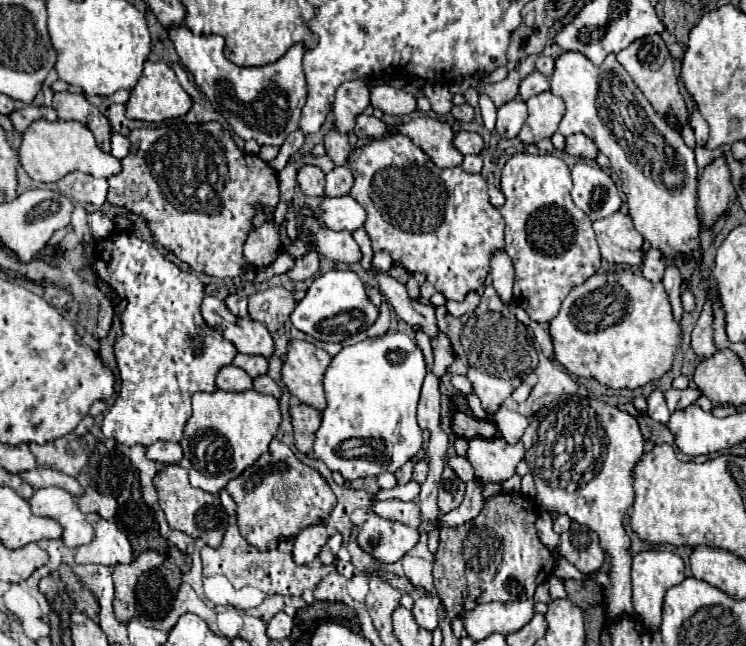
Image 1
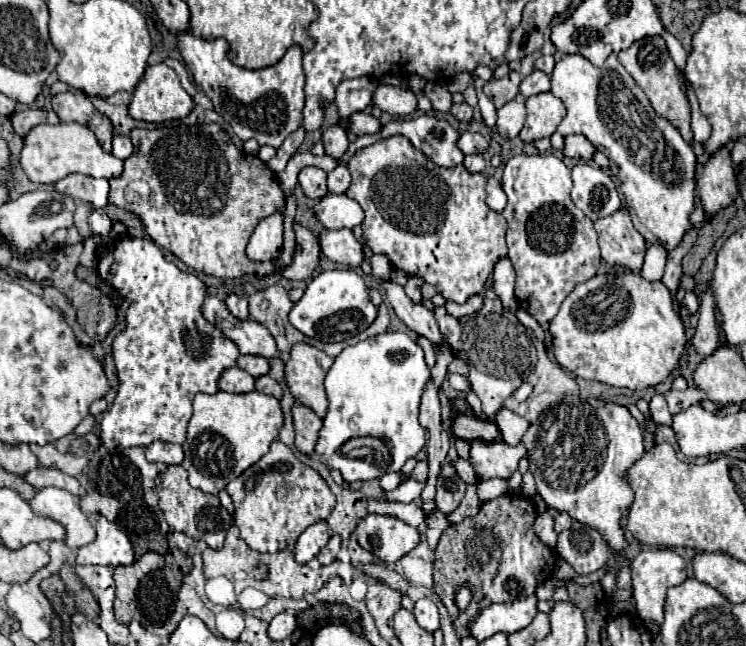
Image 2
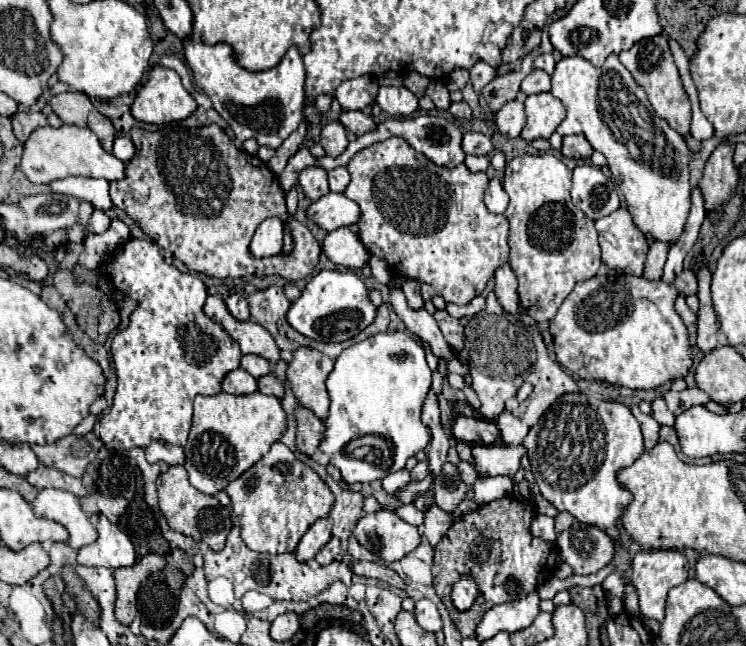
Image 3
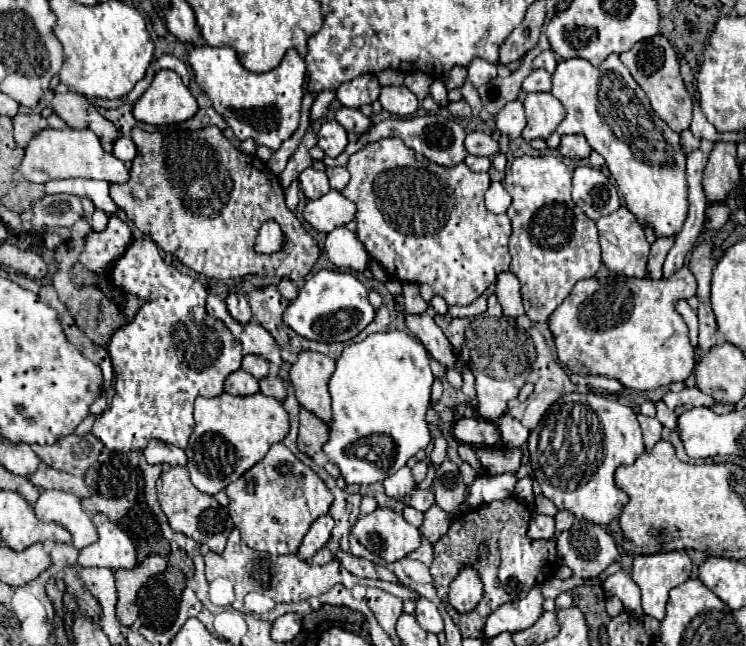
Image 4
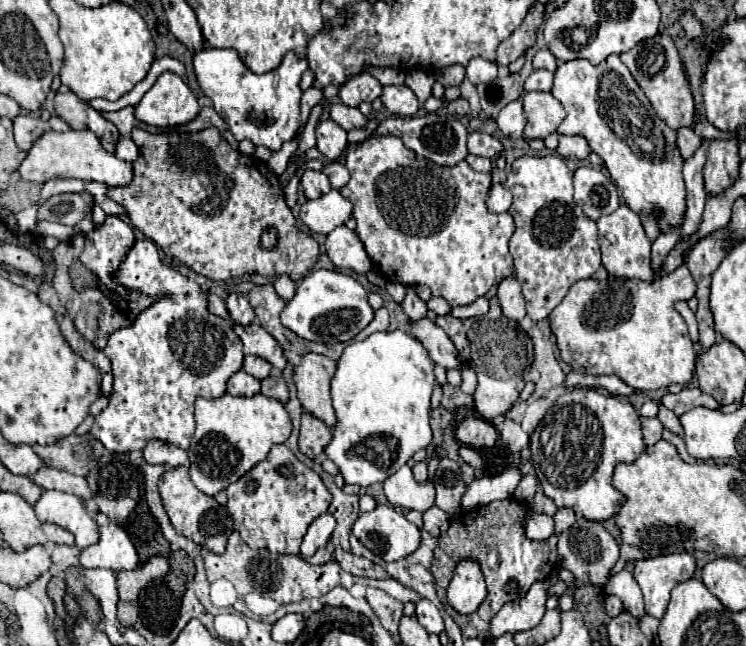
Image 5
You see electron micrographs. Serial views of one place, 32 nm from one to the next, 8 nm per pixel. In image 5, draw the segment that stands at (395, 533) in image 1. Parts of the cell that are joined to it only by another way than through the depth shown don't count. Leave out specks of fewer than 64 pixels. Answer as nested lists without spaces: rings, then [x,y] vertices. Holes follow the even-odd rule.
[[[376,506],[372,512],[360,514],[358,520],[352,526],[352,534],[376,556],[380,556],[384,562],[394,562],[400,558],[406,558],[420,546],[420,530],[416,524],[408,522],[402,512],[398,512],[392,506]]]

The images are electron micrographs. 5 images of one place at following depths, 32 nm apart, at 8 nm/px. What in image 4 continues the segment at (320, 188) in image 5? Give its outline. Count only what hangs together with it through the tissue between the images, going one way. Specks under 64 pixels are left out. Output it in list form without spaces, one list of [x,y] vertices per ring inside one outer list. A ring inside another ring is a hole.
[[[306,168],[300,174],[300,186],[302,186],[306,198],[310,198],[310,200],[316,200],[316,198],[324,196],[326,192],[330,192],[328,176],[320,170],[314,170],[314,168]]]

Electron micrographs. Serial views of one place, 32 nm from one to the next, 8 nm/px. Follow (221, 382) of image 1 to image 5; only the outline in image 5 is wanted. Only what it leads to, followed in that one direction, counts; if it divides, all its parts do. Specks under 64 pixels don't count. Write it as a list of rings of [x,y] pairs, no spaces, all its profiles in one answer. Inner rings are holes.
[[[240,370],[228,380],[226,392],[232,396],[256,396],[256,394],[260,394],[260,380],[256,380],[254,376],[248,376],[244,370]]]

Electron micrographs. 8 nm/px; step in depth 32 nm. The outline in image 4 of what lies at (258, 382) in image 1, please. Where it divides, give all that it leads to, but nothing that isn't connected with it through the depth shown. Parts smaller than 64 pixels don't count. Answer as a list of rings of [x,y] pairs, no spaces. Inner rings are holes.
[[[268,374],[266,378],[262,378],[260,380],[260,392],[264,396],[272,396],[272,398],[276,398],[280,402],[286,400],[286,388],[284,388],[284,380],[280,376],[270,376]]]

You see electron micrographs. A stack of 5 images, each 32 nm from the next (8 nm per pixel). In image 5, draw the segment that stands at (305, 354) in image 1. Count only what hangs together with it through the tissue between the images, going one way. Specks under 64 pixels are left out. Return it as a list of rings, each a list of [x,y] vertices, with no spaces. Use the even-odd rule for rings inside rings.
[[[314,352],[306,354],[302,364],[294,368],[294,382],[300,404],[330,428],[334,428],[338,422],[330,398],[330,382],[334,374],[336,362]]]

